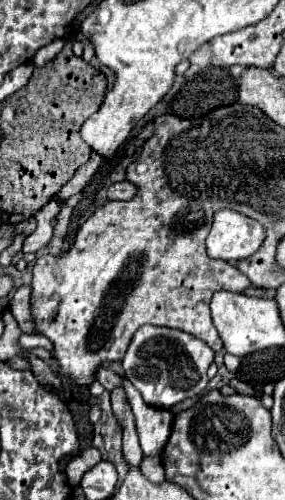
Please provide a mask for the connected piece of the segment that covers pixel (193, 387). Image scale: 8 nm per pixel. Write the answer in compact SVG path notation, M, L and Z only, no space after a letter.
M142 326L132 336L132 342L122 360L124 374L130 384L142 394L142 400L154 408L168 410L170 406L198 396L206 384L206 370L214 362L214 350L196 336L190 336L182 330Z

